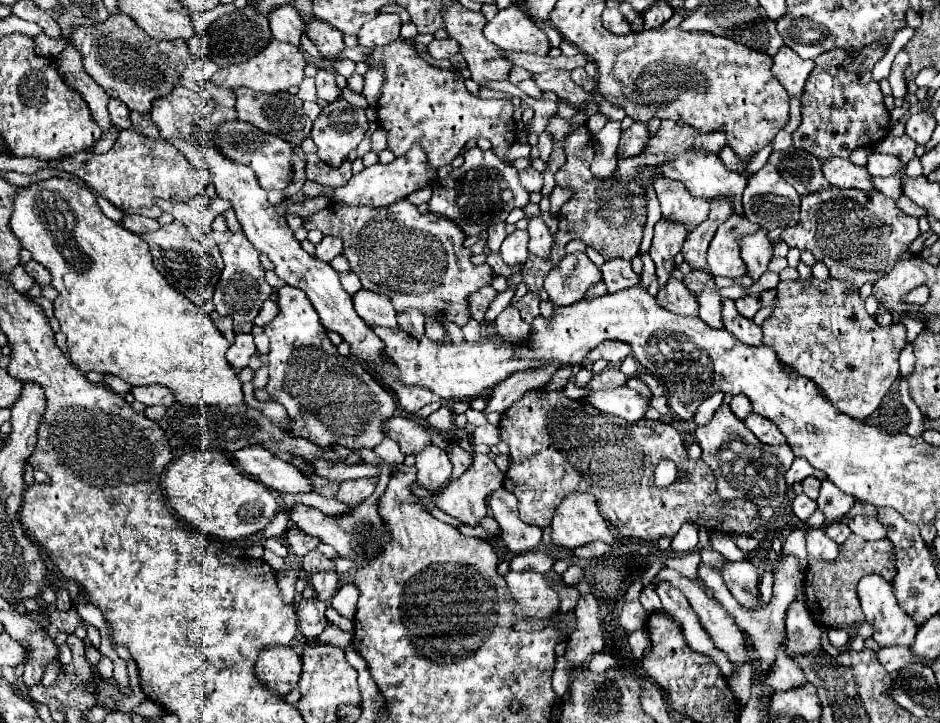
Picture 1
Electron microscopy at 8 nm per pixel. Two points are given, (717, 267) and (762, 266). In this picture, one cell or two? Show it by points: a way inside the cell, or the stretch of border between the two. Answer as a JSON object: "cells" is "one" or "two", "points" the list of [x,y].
{"cells":"two","points":[[746,275],[747,270],[742,257],[739,255],[737,239],[741,235],[754,233],[758,228]]}

